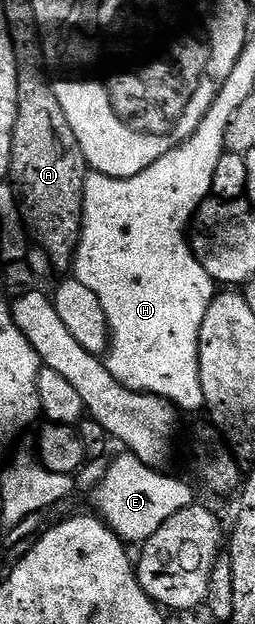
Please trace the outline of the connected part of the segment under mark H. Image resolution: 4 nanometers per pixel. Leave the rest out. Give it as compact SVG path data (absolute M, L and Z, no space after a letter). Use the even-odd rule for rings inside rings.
M190 144L177 146L175 150L168 152L168 156L160 156L160 160L156 160L156 164L144 168L144 172L131 178L113 178L93 172L87 173L82 193L82 234L78 237L78 248L74 252L72 263L73 277L80 284L84 284L84 288L88 288L88 292L92 292L96 296L96 300L100 302L100 308L104 308L107 328L110 330L109 349L104 355L108 372L112 372L112 376L116 380L120 380L120 384L124 384L124 388L135 390L141 394L154 394L182 412L198 409L201 411L206 405L204 388L200 384L198 345L200 344L200 328L204 324L204 316L216 293L216 283L208 276L208 272L202 266L202 261L194 253L188 234L186 238L186 229L189 228L193 218L195 221L203 203L211 197L212 172L216 172L219 151L217 149L193 150L192 147L193 145Z

